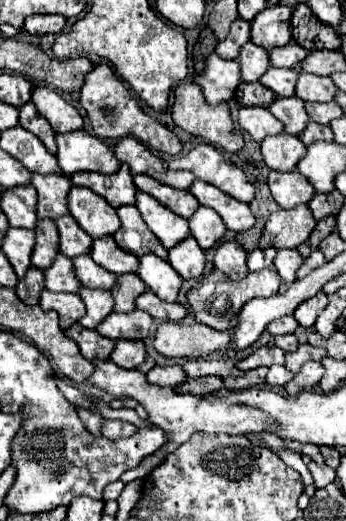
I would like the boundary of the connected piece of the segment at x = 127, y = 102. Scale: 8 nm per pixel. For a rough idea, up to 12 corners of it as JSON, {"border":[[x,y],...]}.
{"border":[[108,64],[86,74],[80,104],[98,138],[132,136],[180,154]]}

